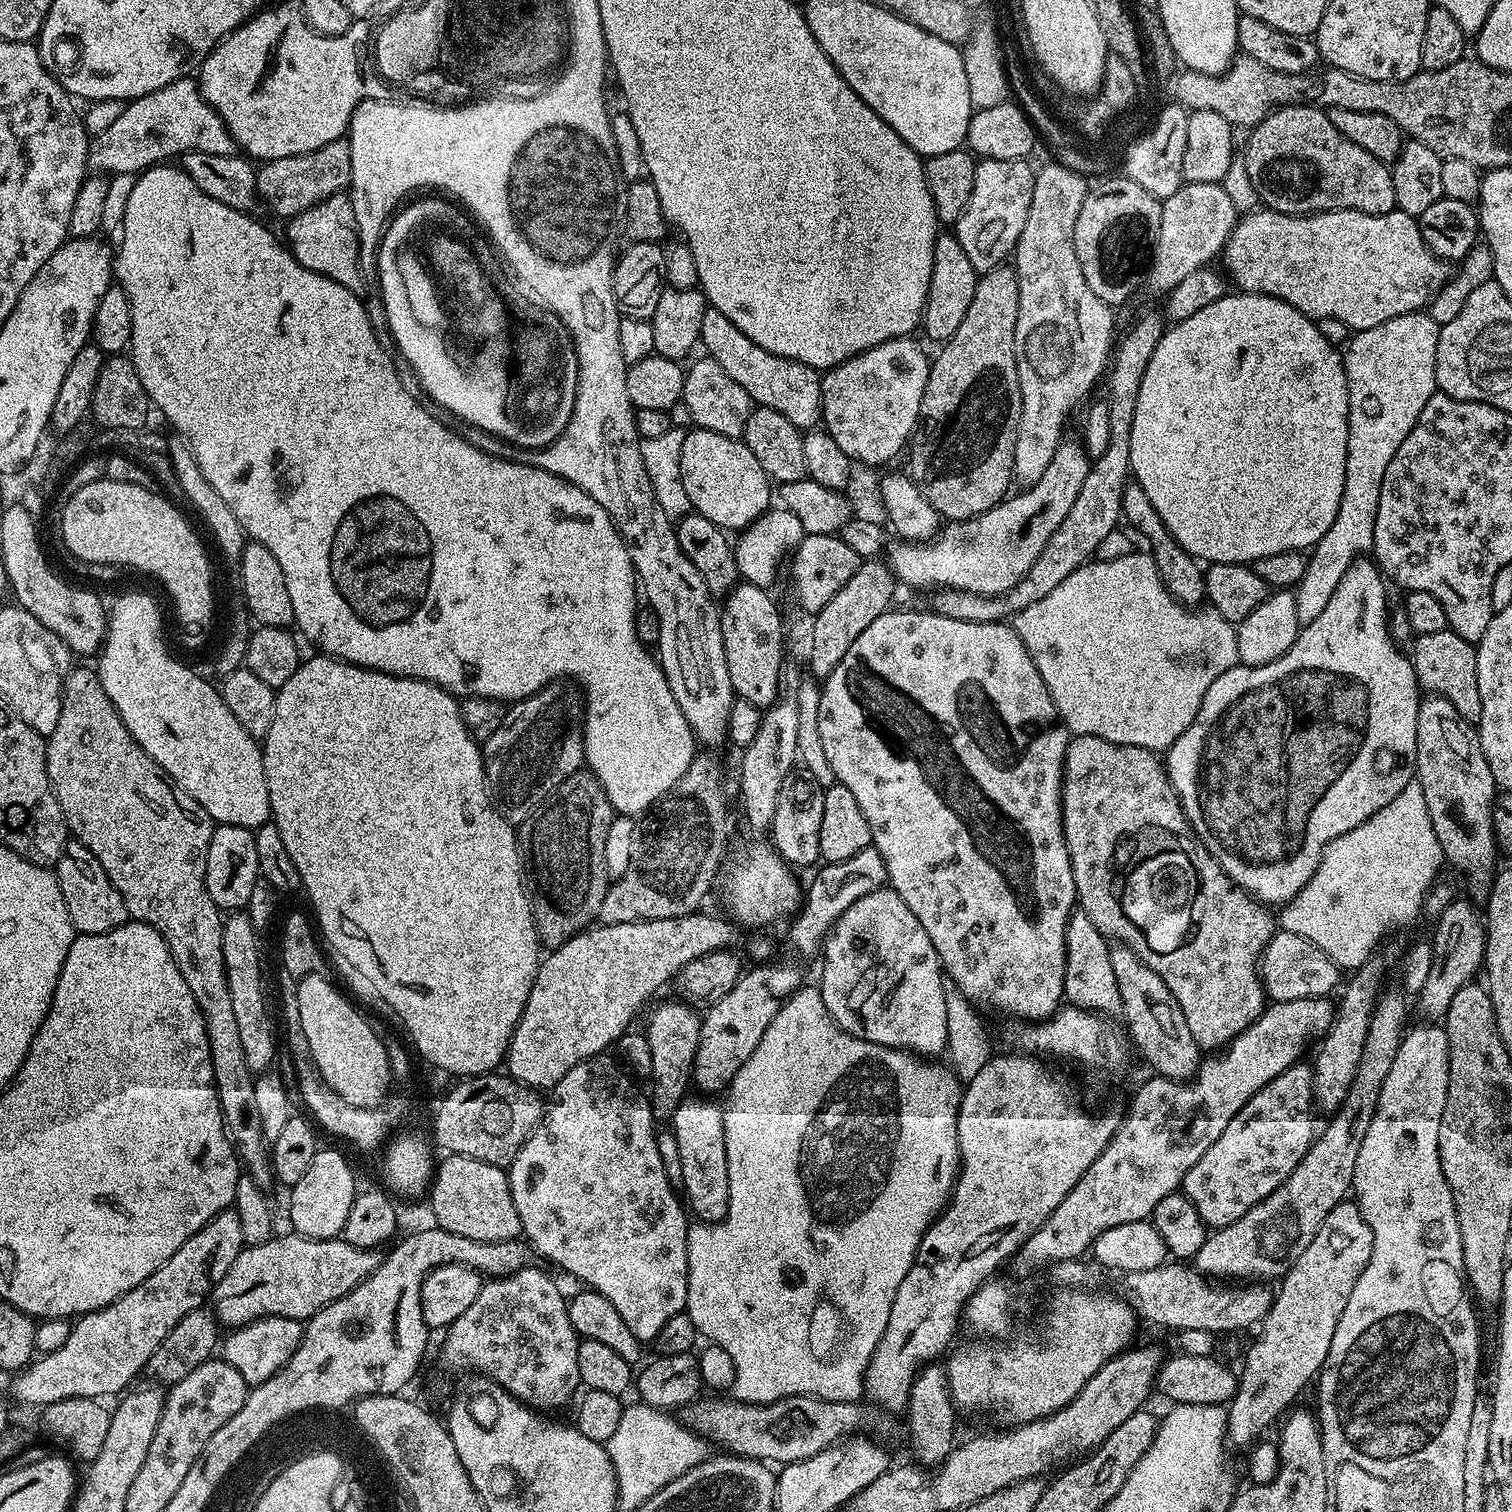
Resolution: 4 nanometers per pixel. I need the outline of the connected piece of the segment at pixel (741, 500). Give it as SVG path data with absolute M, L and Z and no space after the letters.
M689 429L682 442L682 484L693 509L725 531L741 531L769 509L770 481L750 448L737 437Z

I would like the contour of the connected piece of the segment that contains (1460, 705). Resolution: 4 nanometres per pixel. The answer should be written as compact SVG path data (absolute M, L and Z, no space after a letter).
M1454 631L1416 636L1410 659L1416 671L1416 681L1425 693L1441 696L1462 714L1462 718L1479 721L1482 714L1482 694L1478 694L1478 670L1476 650L1466 638Z

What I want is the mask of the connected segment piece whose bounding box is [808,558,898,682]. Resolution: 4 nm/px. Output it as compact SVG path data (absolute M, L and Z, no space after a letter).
M868 558L860 565L860 569L822 606L820 612L815 613L812 624L812 657L809 658L808 664L812 667L812 672L817 676L817 681L822 682L842 662L842 657L850 646L854 646L854 638L874 622L882 613L889 611L893 607L892 595L898 589L898 581L892 575L892 569L887 563L880 558Z

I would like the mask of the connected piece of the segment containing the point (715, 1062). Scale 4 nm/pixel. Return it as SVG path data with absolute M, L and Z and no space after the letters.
M760 962L752 966L749 972L747 969L734 986L734 990L730 990L730 994L726 994L726 998L711 1005L703 1013L700 1021L700 1041L696 1051L696 1063L692 1070L692 1084L704 1091L701 1093L712 1094L708 1092L720 1091L723 1093L731 1085L738 1070L742 1070L742 1066L750 1058L750 1054L754 1054L758 1042L762 1042L762 1034L766 1034L766 1026L770 1026L770 1022L774 1022L781 1006L790 999L797 988L801 987L800 972L794 965L776 963Z

